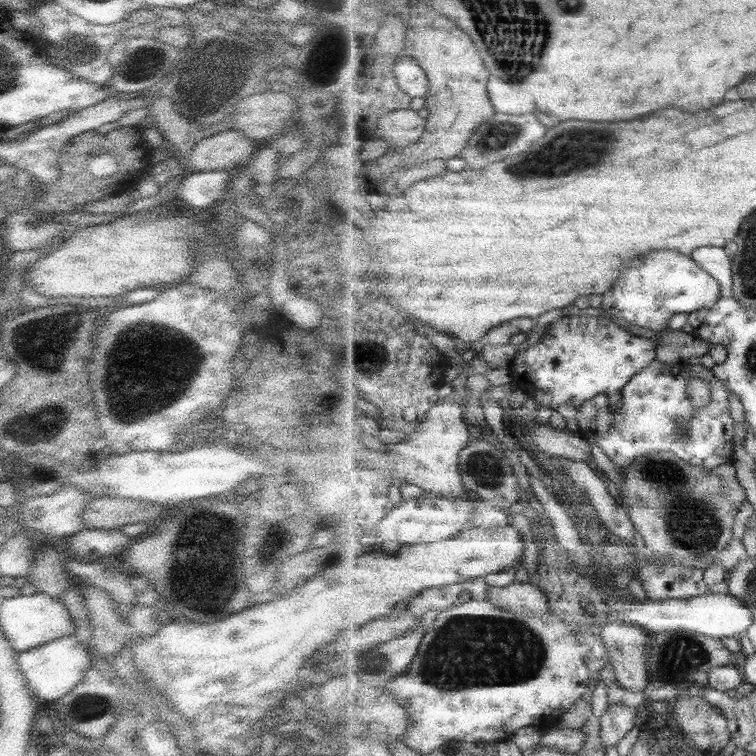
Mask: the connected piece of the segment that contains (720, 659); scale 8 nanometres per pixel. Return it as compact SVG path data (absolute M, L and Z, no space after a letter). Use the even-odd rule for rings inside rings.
M672 631L652 633L650 650L648 650L648 667L650 667L651 687L661 684L676 684L687 687L689 682L695 682L694 676L700 670L711 673L714 668L730 667L735 662L733 653L722 639L712 638L702 633L692 631Z

